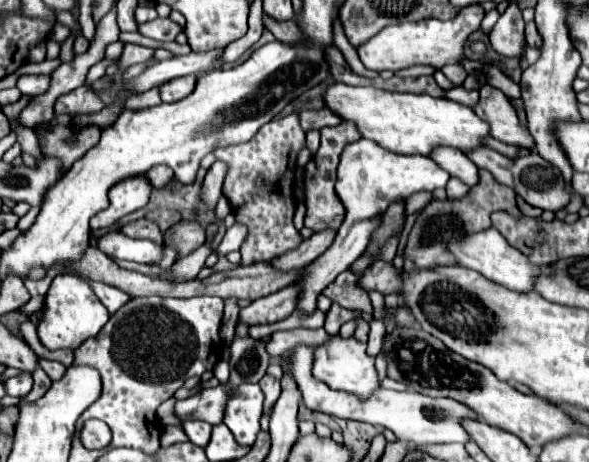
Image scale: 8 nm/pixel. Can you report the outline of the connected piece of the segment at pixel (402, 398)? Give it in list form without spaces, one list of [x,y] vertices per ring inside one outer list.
[[[297,346],[291,350],[291,364],[289,372],[293,374],[307,408],[325,412],[329,416],[347,418],[347,420],[359,420],[369,424],[379,424],[383,428],[389,428],[401,444],[415,446],[415,444],[445,444],[445,442],[469,442],[467,432],[461,426],[463,418],[477,418],[475,412],[471,412],[461,402],[453,402],[451,398],[431,398],[419,392],[395,392],[395,390],[377,390],[377,394],[371,394],[369,398],[361,400],[355,394],[349,392],[337,392],[331,390],[325,382],[315,380],[311,374],[313,366],[313,348],[311,346]]]

